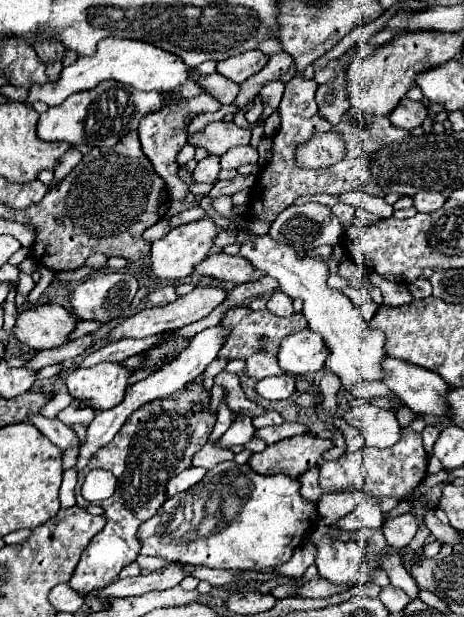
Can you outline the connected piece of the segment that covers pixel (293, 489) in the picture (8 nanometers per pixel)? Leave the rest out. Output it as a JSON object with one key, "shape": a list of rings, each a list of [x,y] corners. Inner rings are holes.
{"shape":[[[224,461],[212,467],[192,489],[168,499],[158,513],[140,527],[140,555],[212,569],[260,571],[286,563],[308,529],[316,527],[316,521],[318,501],[306,501],[300,495],[298,479],[288,475],[260,475],[248,469],[248,465]],[[190,503],[204,503],[206,517],[202,521],[186,521],[184,509]]]}

